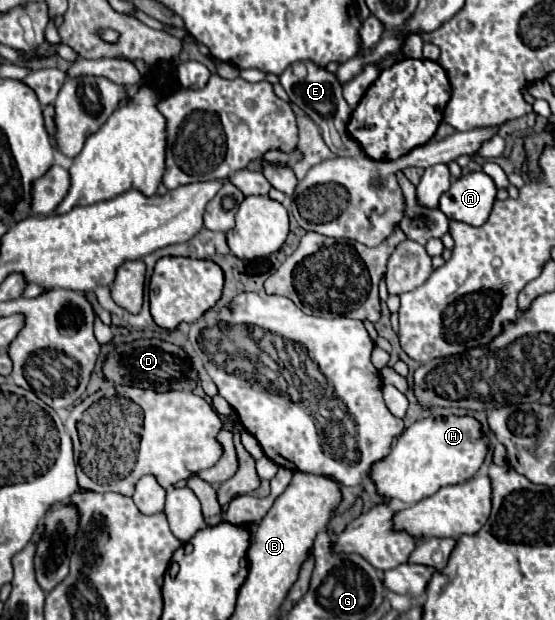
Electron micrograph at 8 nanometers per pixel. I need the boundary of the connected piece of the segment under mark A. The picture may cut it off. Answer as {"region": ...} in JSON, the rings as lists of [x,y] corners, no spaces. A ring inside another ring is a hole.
{"region":[[[470,172],[452,182],[450,190],[440,198],[440,210],[450,220],[482,226],[496,200],[496,184],[484,172]]]}

